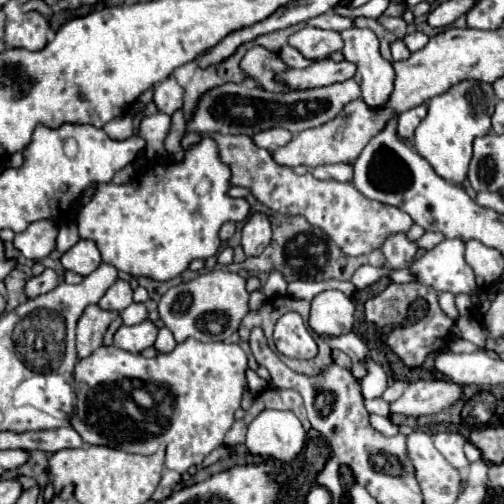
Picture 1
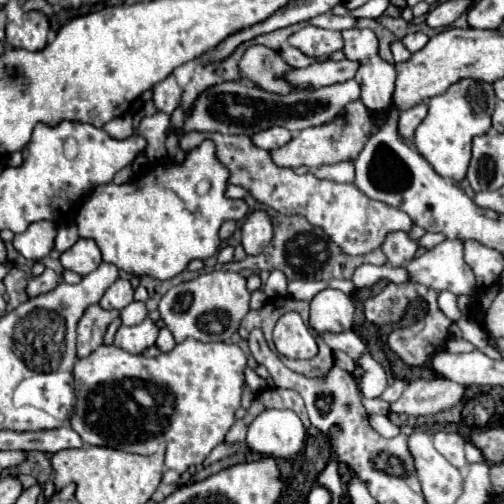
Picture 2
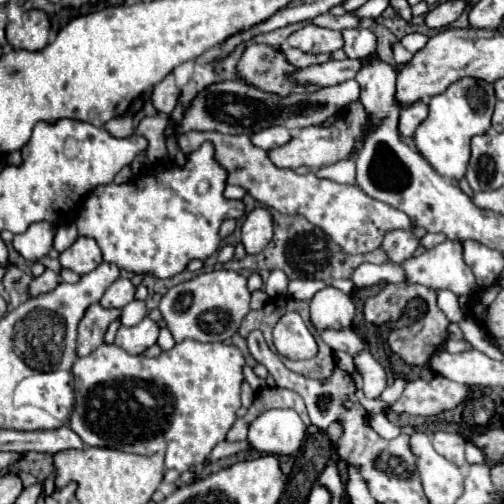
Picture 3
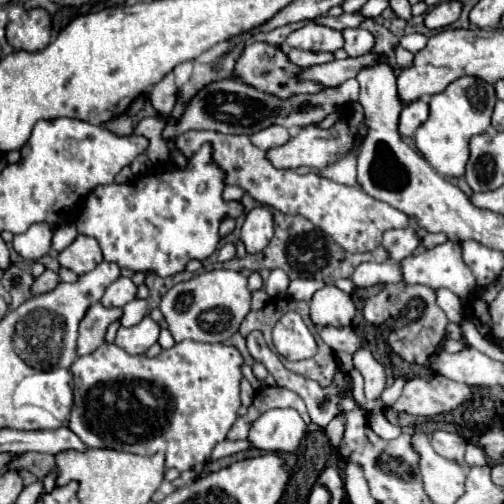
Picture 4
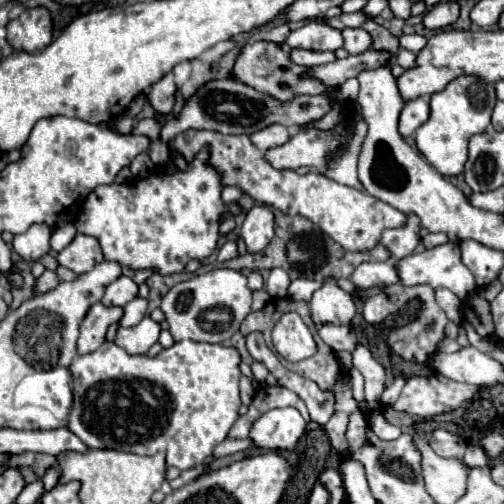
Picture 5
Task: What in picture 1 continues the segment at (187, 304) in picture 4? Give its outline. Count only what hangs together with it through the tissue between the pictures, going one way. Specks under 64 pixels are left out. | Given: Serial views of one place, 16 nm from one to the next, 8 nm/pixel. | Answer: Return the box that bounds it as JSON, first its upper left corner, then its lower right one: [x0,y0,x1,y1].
[158,270,250,342]

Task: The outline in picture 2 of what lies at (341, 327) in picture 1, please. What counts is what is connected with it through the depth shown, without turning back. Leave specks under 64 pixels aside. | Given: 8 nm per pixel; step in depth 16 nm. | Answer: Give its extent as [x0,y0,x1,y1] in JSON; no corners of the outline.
[310,288,354,332]

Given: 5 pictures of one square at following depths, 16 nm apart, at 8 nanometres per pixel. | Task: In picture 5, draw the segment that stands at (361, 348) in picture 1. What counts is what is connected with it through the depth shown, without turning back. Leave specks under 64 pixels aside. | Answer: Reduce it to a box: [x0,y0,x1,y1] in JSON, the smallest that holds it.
[318,324,358,352]

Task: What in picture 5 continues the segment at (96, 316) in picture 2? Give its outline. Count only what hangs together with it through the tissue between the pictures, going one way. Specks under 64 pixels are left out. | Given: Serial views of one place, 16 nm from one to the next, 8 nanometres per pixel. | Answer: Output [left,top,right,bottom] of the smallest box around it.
[78,302,124,354]

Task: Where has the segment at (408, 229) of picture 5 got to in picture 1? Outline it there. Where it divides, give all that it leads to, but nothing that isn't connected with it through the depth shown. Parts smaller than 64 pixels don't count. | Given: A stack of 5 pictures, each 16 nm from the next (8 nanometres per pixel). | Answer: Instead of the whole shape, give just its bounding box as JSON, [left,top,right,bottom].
[382,232,418,268]

